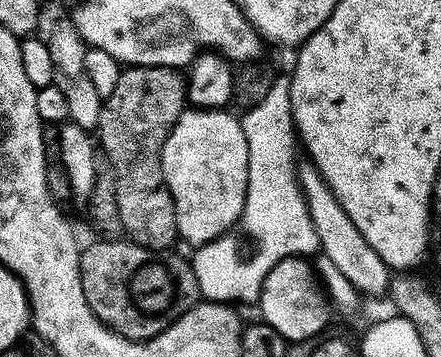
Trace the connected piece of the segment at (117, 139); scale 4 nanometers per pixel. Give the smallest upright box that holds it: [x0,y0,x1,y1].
[96,66,188,252]

